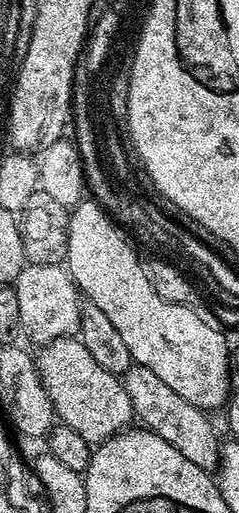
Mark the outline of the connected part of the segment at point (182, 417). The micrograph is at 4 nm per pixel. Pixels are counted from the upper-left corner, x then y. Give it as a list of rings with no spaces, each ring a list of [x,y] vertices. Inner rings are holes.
[[[133,364],[123,375],[123,381],[127,394],[133,405],[133,413],[136,421],[144,429],[151,431],[155,436],[163,436],[171,448],[176,448],[191,460],[199,468],[213,472],[218,469],[221,460],[222,443],[217,442],[217,430],[206,411],[200,410],[195,404],[183,400],[175,388],[163,384],[155,372],[147,368]]]

